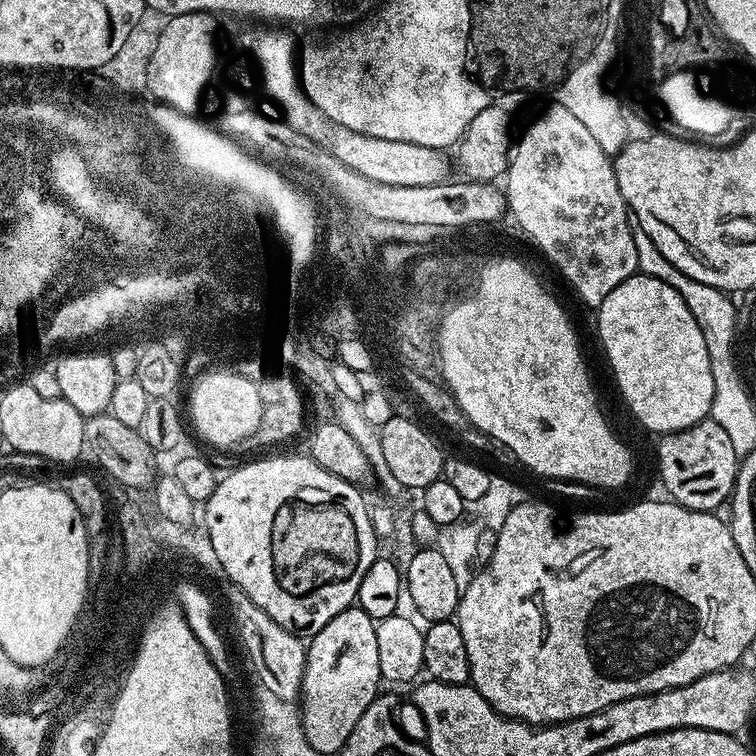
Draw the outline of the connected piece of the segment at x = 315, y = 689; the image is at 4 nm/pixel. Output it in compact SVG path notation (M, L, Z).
M353 606L342 610L334 618L330 618L330 622L326 622L326 626L322 626L322 630L318 630L311 637L312 644L310 640L307 645L308 657L304 667L304 681L300 687L302 701L304 700L302 729L313 753L339 753L346 738L350 738L350 730L358 726L358 718L362 718L366 706L370 706L370 702L375 700L381 691L376 625L377 621L372 620L370 614L363 612L359 606Z

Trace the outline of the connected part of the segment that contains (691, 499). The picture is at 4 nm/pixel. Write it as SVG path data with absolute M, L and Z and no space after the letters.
M711 418L699 420L694 426L659 437L656 460L660 463L660 480L675 503L695 512L715 513L720 503L731 497L736 486L738 457L726 430Z

